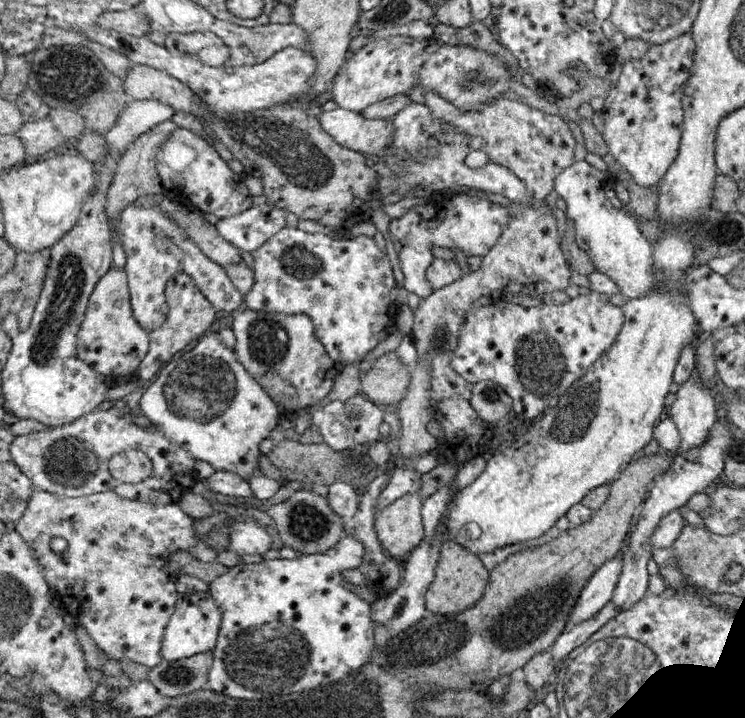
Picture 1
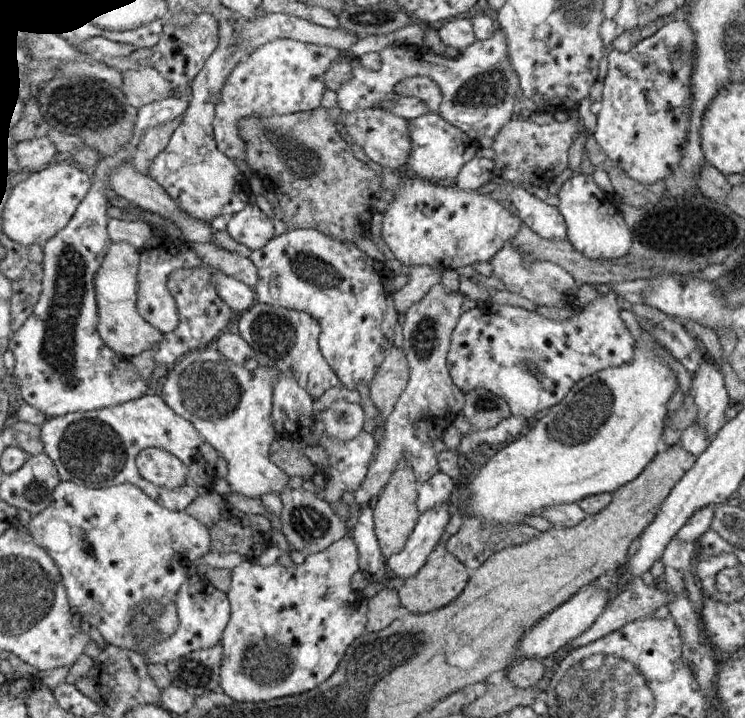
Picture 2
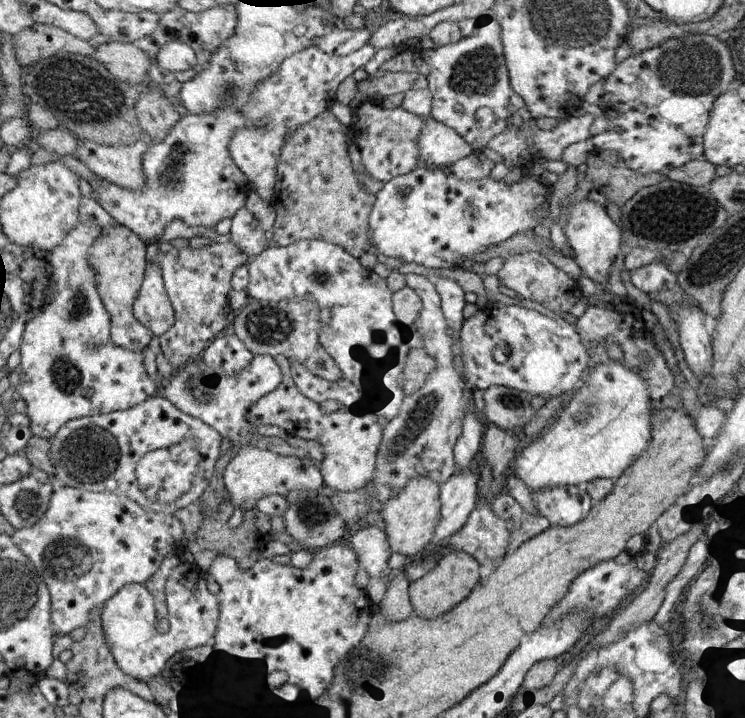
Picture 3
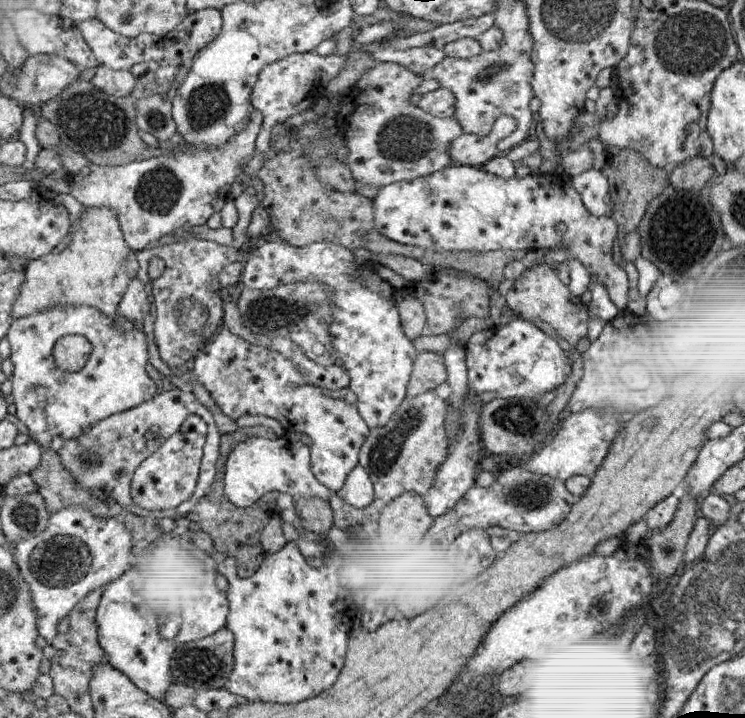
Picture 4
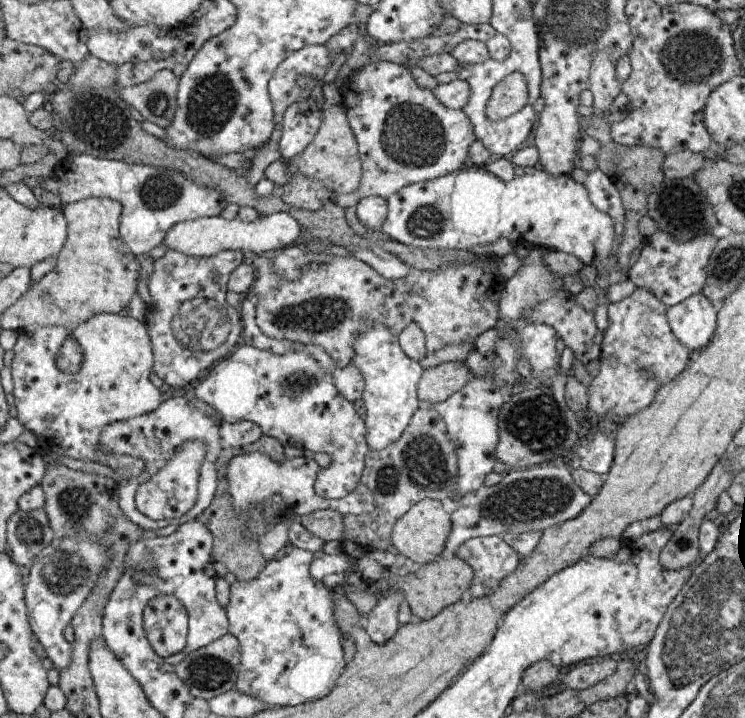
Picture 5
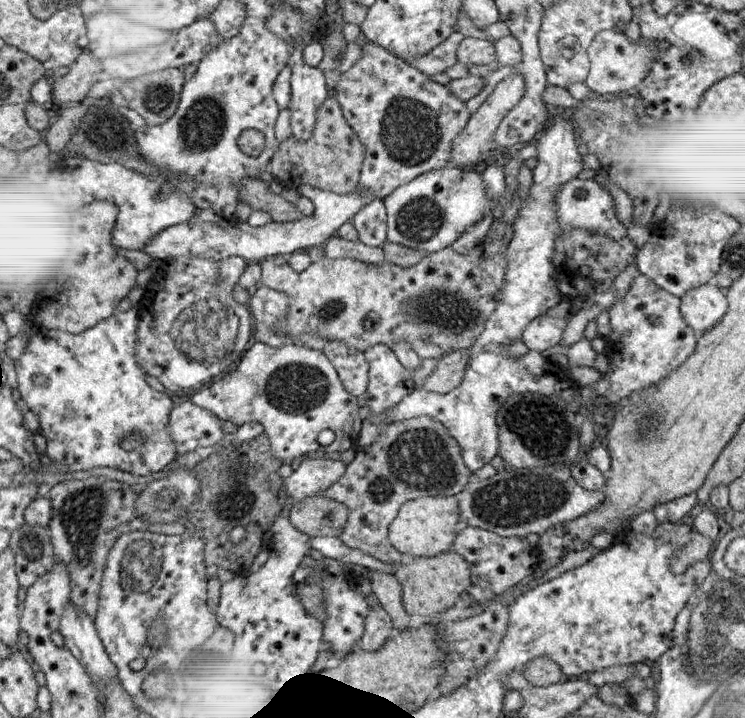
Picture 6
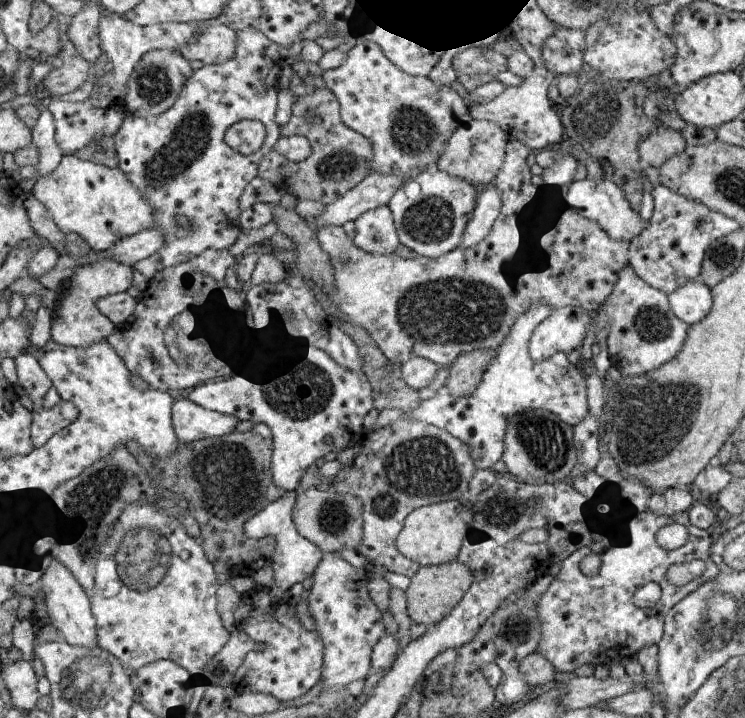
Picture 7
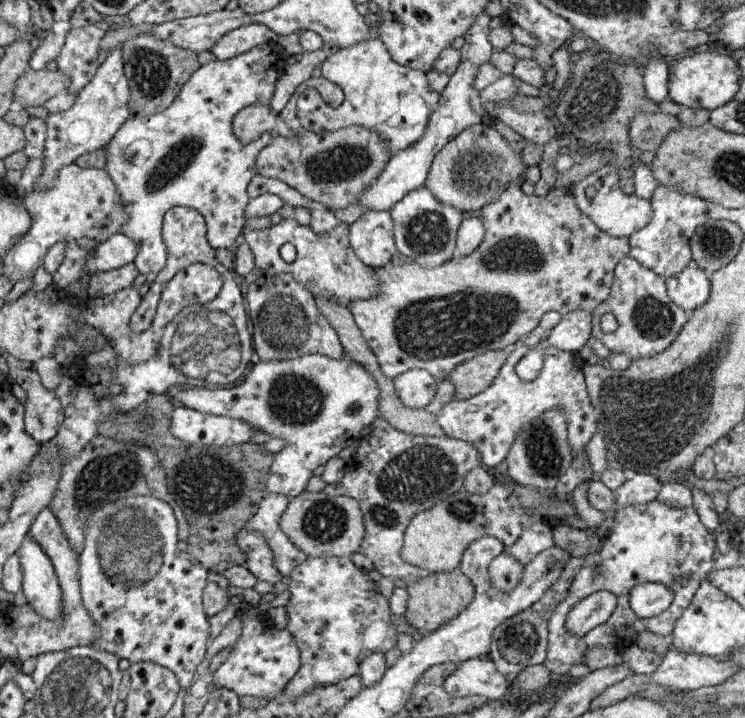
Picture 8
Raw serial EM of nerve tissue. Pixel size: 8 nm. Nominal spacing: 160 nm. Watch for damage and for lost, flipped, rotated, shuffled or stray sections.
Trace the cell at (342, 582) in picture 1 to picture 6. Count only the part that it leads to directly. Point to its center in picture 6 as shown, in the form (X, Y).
(269, 627)

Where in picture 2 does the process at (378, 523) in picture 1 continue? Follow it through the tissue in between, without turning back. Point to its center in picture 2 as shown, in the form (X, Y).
(396, 512)

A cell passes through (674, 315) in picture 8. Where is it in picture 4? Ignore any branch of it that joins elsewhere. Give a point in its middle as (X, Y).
(628, 340)

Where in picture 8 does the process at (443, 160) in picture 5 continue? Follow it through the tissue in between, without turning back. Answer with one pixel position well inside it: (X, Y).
(377, 92)

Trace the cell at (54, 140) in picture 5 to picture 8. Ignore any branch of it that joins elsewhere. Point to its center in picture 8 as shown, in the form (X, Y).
(3, 137)

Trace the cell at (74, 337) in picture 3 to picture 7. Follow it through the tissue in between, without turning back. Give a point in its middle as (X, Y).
(96, 380)

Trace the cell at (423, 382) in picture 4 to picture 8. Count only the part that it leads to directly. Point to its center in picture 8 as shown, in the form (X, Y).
(472, 378)

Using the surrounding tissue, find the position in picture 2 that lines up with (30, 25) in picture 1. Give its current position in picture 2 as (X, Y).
(40, 52)

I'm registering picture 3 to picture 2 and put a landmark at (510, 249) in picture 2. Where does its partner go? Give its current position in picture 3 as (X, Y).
(507, 245)

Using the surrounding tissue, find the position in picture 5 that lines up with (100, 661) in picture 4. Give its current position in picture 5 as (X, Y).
(110, 674)

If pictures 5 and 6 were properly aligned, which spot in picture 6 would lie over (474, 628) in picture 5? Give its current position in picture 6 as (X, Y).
(474, 626)

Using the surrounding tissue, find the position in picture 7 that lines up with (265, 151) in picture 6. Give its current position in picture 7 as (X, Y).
(262, 148)

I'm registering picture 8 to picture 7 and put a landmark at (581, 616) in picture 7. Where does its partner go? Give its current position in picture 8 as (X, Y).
(586, 622)

